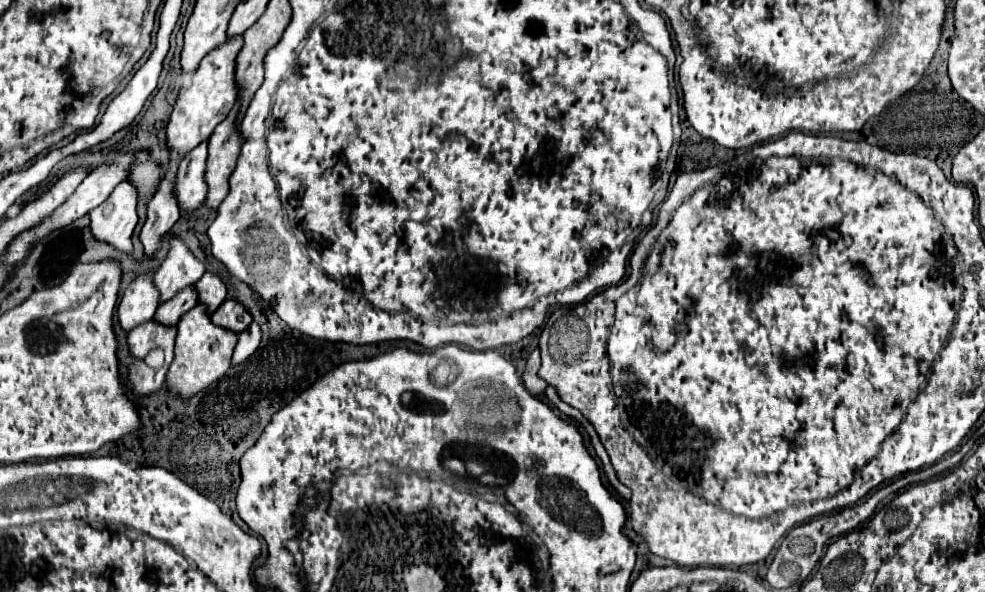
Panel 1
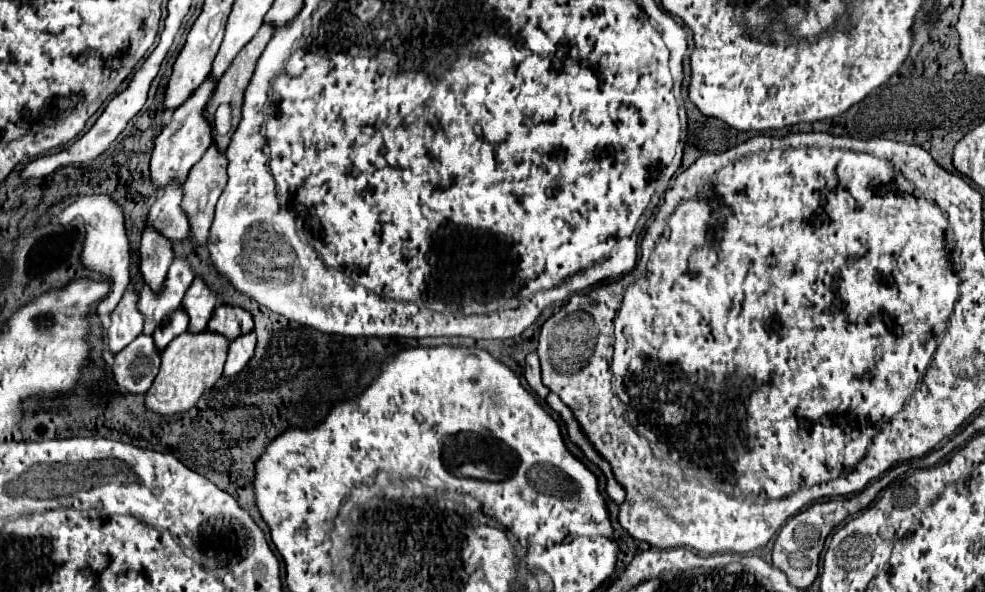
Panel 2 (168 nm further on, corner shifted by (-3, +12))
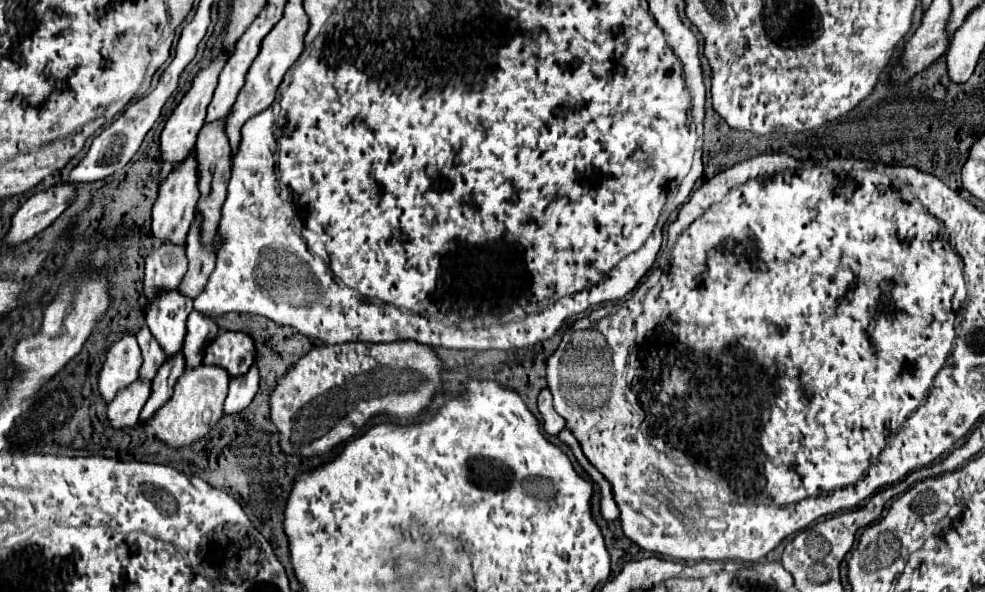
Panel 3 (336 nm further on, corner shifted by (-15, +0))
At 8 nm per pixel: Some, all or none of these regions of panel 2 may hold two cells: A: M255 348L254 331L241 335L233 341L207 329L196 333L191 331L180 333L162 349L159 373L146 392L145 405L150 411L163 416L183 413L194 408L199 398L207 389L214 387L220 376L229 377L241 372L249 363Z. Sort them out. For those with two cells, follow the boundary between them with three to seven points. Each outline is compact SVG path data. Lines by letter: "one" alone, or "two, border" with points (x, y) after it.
A: two, border (230, 341), (226, 358), (222, 375)

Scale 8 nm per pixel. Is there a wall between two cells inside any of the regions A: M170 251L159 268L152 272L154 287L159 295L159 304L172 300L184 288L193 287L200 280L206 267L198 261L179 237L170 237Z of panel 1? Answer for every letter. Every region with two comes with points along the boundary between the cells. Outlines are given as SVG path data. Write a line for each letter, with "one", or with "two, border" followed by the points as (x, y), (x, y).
A: one

